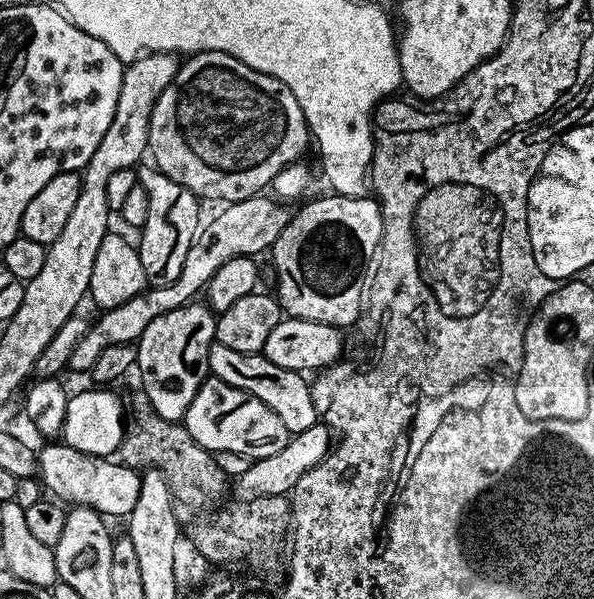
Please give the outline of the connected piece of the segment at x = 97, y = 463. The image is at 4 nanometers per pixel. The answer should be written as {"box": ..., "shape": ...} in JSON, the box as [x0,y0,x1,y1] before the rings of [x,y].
{"box":[37,441,141,517],"shape":[[[53,441],[37,451],[37,475],[42,488],[62,504],[92,507],[105,517],[127,517],[135,509],[135,501],[139,501],[141,475],[121,461],[113,461],[109,457],[88,455],[79,449],[71,449],[64,442]]]}

